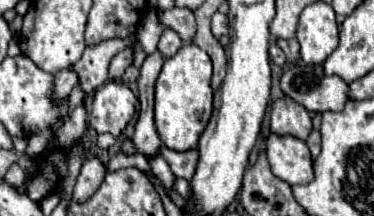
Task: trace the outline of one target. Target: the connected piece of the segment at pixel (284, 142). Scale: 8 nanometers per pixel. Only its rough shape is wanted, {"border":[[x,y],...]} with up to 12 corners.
{"border":[[269,133],[273,175],[289,185],[315,179],[301,139]]}

